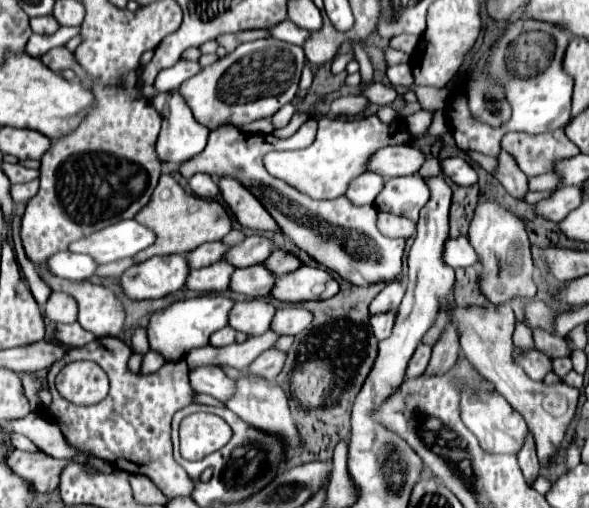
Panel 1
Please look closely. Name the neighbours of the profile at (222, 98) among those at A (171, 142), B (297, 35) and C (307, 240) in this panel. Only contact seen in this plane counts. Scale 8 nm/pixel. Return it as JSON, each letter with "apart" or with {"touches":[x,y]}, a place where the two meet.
{"A":{"touches":[190,109]},"B":{"touches":[286,41]},"C":{"touches":[223,124]}}

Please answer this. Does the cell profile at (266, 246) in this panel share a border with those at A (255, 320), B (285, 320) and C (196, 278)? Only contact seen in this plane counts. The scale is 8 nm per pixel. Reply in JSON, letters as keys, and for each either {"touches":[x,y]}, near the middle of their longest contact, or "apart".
{"A":"apart","B":"apart","C":{"touches":[230,262]}}

